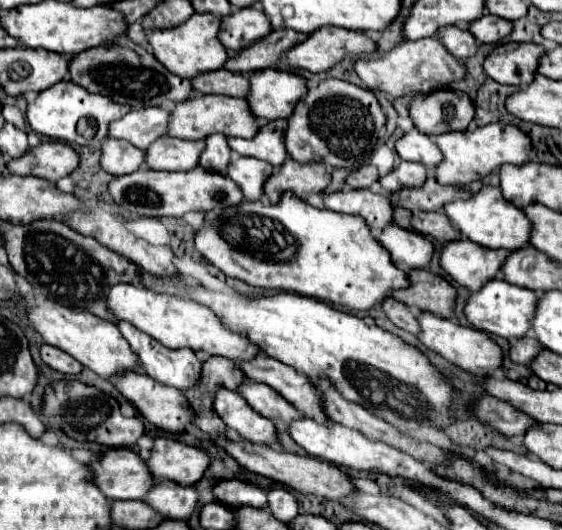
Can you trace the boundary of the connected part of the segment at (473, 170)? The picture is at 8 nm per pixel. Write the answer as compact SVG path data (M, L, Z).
M504 123L442 133L434 141L438 143L444 155L442 165L438 165L438 169L434 171L436 181L442 185L470 185L472 181L478 181L490 175L494 169L500 169L504 163L522 165L530 161L530 155L532 155L530 137L526 137L526 133L520 131L516 125L504 125Z

